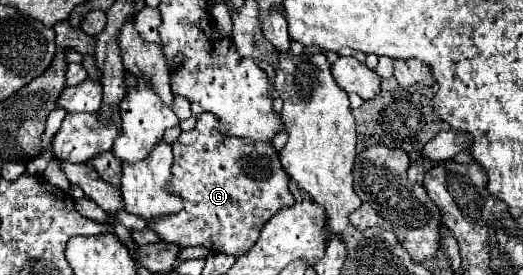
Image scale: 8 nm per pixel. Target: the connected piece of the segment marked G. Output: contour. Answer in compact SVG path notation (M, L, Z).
M202 113L194 129L180 133L172 145L174 165L172 165L172 191L184 199L184 209L168 219L160 219L154 231L162 241L174 243L178 247L202 245L216 253L228 253L238 257L252 245L260 233L260 227L274 215L280 207L290 207L294 197L290 193L290 177L282 169L280 155L272 141L252 141L244 137L228 137L218 129L218 121L212 113Z

